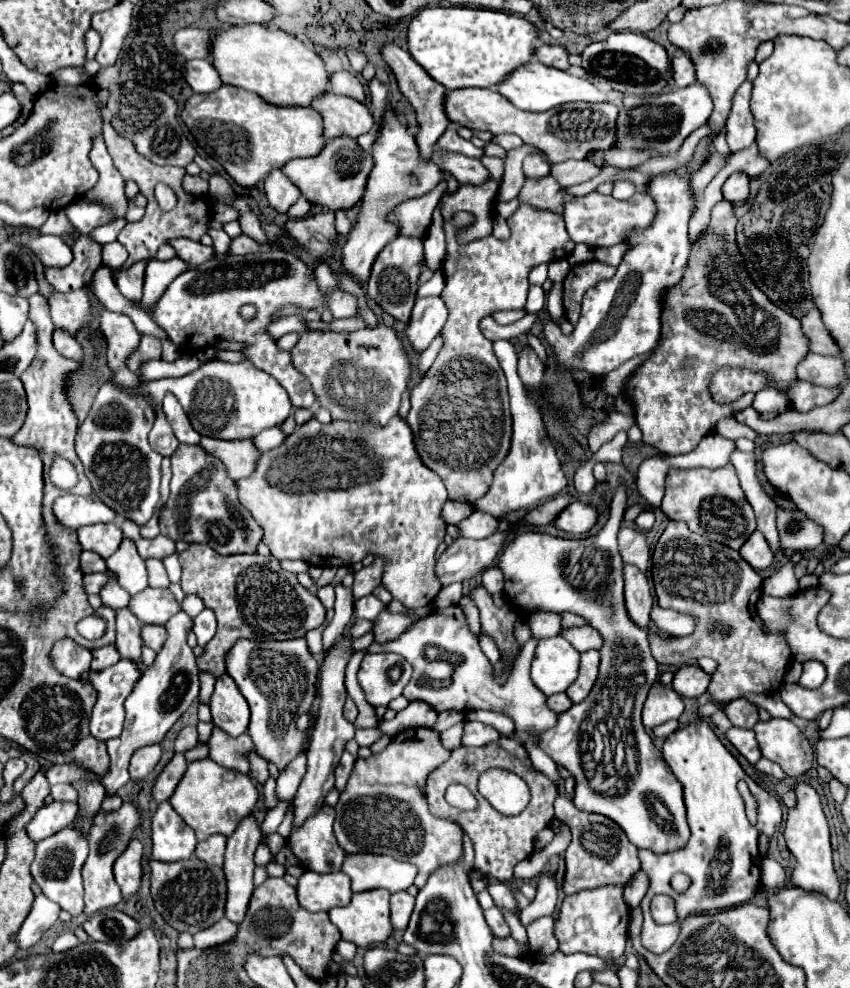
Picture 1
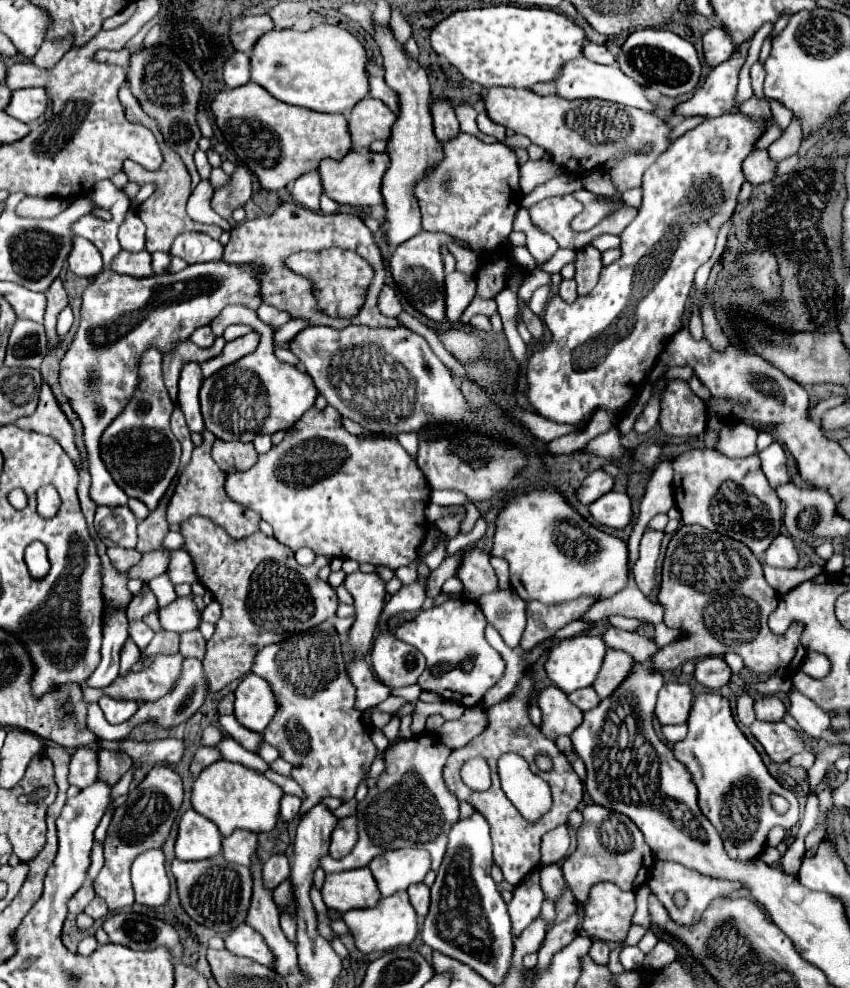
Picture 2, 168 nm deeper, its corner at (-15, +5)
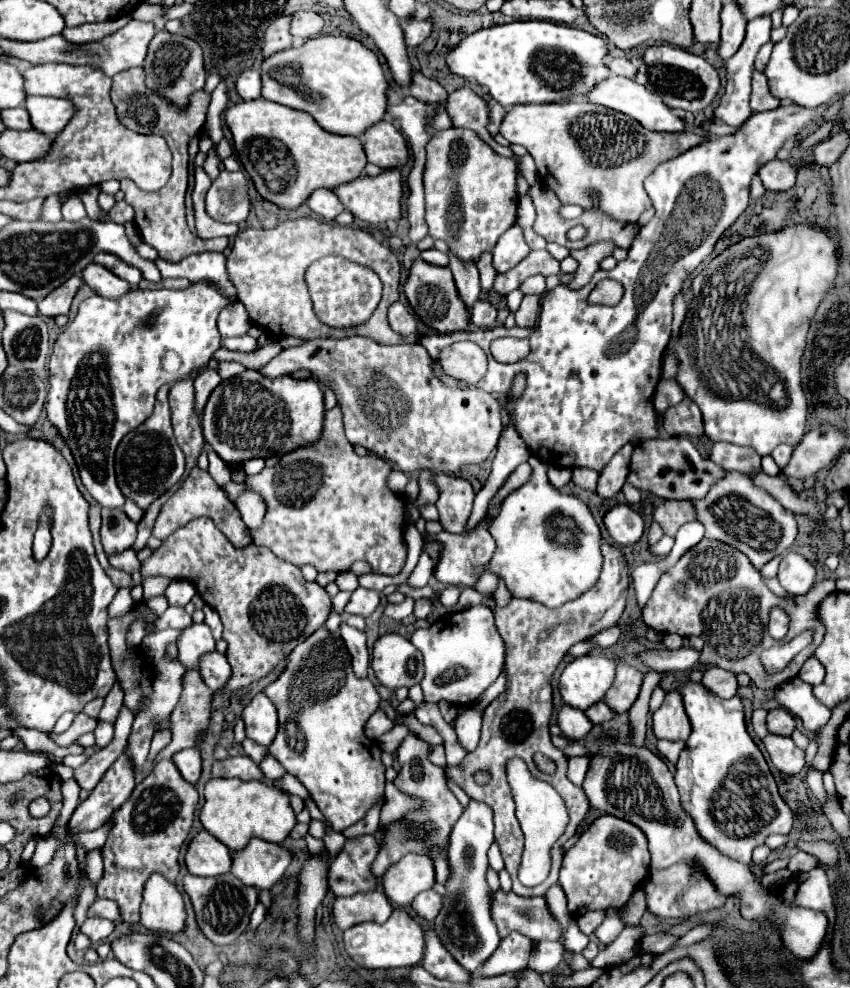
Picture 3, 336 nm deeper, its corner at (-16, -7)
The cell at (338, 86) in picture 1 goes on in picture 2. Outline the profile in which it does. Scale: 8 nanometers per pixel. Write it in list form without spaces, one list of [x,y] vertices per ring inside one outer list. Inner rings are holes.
[[[369,76],[369,96],[383,100],[393,112],[397,112],[397,94],[391,92],[381,76]]]

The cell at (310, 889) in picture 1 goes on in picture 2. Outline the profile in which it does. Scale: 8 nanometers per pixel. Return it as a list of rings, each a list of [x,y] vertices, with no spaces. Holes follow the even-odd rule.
[[[369,868],[327,874],[321,894],[325,906],[339,912],[347,912],[353,908],[371,908],[371,904],[375,906],[381,898],[381,892]]]

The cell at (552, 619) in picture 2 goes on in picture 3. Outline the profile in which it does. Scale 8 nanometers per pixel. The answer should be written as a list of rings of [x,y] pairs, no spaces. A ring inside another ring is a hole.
[[[606,540],[600,542],[602,548],[602,556],[604,556],[604,564],[602,564],[602,572],[598,582],[584,592],[582,596],[578,596],[576,600],[570,600],[566,604],[562,604],[560,608],[544,608],[542,604],[536,604],[534,600],[516,600],[512,596],[510,604],[500,608],[494,606],[494,620],[496,620],[496,628],[504,640],[506,646],[506,658],[504,658],[504,672],[506,672],[506,690],[492,700],[492,704],[484,710],[482,714],[482,738],[480,744],[474,752],[466,754],[464,762],[456,768],[448,766],[446,774],[448,778],[452,778],[470,798],[486,802],[492,810],[494,810],[494,836],[496,842],[500,844],[502,850],[502,858],[506,864],[506,870],[510,872],[512,878],[512,890],[520,896],[544,896],[548,892],[550,886],[554,886],[558,882],[558,870],[562,864],[562,844],[574,836],[578,824],[582,822],[582,818],[586,816],[590,804],[588,798],[584,796],[584,790],[574,786],[568,778],[566,778],[566,766],[568,766],[568,758],[552,746],[550,742],[550,732],[548,732],[548,724],[552,718],[552,674],[558,668],[558,664],[562,662],[562,658],[566,656],[566,652],[582,640],[588,640],[590,636],[612,628],[618,624],[622,612],[624,612],[624,604],[626,604],[626,592],[630,586],[630,578],[628,578],[628,566],[626,566],[626,558],[622,554],[620,548],[610,546]],[[536,752],[542,752],[546,758],[550,758],[556,764],[556,772],[554,774],[544,774],[536,768],[532,756]],[[510,758],[522,758],[530,770],[534,770],[536,776],[540,776],[542,780],[550,782],[552,786],[556,786],[558,794],[564,798],[568,810],[570,810],[570,824],[566,826],[566,832],[562,834],[562,838],[556,842],[556,852],[552,852],[552,870],[546,882],[542,882],[540,886],[534,888],[526,888],[520,884],[516,872],[520,866],[520,856],[522,856],[522,846],[524,846],[524,834],[520,830],[520,824],[516,820],[514,814],[514,800],[512,800],[512,790],[508,786],[504,768],[506,762]],[[480,770],[488,770],[490,772],[490,782],[486,786],[480,786],[474,782],[474,774]]]

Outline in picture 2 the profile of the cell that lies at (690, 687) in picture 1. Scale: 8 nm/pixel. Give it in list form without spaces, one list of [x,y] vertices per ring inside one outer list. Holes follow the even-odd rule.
[[[719,656],[715,658],[703,658],[695,664],[695,672],[693,672],[695,680],[705,686],[707,690],[717,692],[719,688],[727,686],[731,680],[731,670],[727,666],[727,662]]]

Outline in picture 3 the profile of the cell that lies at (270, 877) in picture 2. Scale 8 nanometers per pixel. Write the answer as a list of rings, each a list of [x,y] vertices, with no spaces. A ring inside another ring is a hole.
[[[258,902],[254,911],[250,915],[248,930],[256,930],[257,927],[264,921],[266,914],[265,906],[261,902]]]

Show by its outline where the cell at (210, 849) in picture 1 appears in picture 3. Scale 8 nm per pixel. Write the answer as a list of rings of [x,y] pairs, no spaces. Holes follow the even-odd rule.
[[[252,838],[248,846],[232,854],[232,874],[248,886],[270,890],[286,872],[292,862],[292,852],[284,844],[272,844]]]

